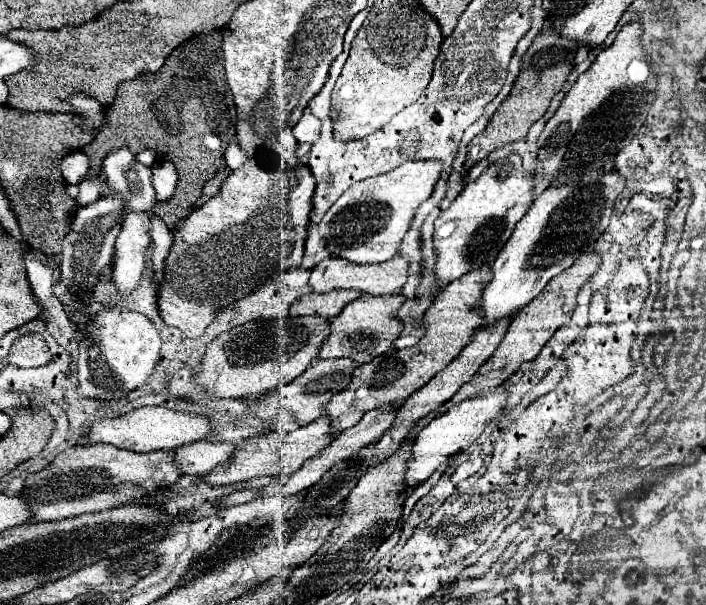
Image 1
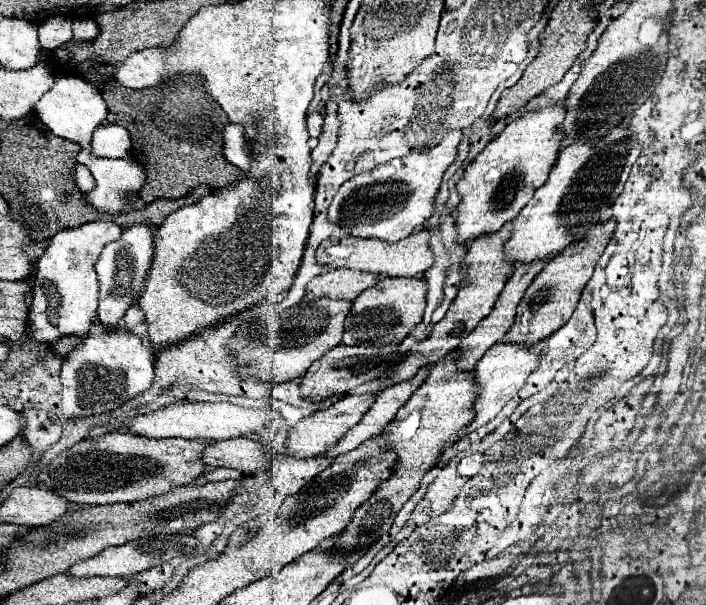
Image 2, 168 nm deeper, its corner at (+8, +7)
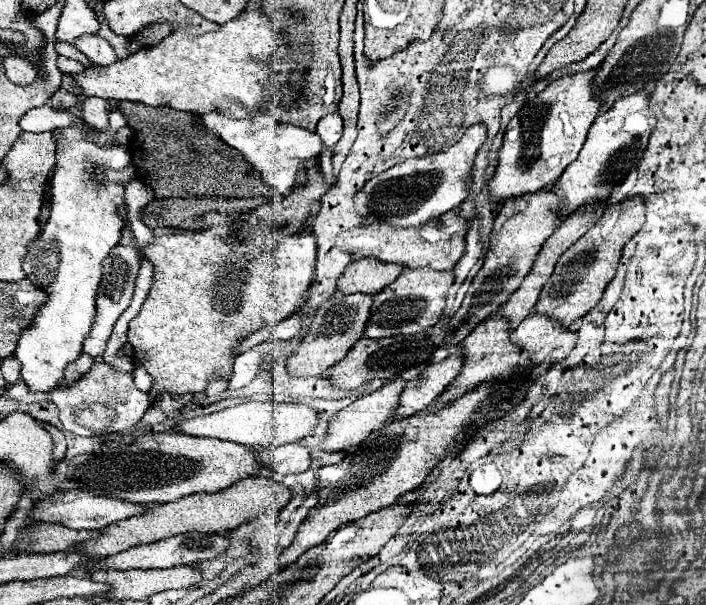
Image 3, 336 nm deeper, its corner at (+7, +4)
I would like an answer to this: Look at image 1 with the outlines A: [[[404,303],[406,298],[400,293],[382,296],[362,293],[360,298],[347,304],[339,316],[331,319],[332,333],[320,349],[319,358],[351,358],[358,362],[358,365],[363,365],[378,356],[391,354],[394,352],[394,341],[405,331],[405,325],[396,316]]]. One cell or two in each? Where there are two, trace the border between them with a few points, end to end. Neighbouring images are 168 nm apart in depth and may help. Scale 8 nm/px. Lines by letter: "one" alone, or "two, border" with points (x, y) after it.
A: one

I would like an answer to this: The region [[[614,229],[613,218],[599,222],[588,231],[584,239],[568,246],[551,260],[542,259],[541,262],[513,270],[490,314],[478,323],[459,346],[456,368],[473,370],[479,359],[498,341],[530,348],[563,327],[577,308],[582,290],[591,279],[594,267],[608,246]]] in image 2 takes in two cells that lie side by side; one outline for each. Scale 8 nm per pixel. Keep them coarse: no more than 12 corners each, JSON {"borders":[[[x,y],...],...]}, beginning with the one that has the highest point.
{"borders":[[[599,222],[534,277],[504,342],[530,348],[570,320],[608,246]],[[546,259],[517,267],[490,314],[465,338],[455,360],[473,370],[503,340],[518,304]]]}

